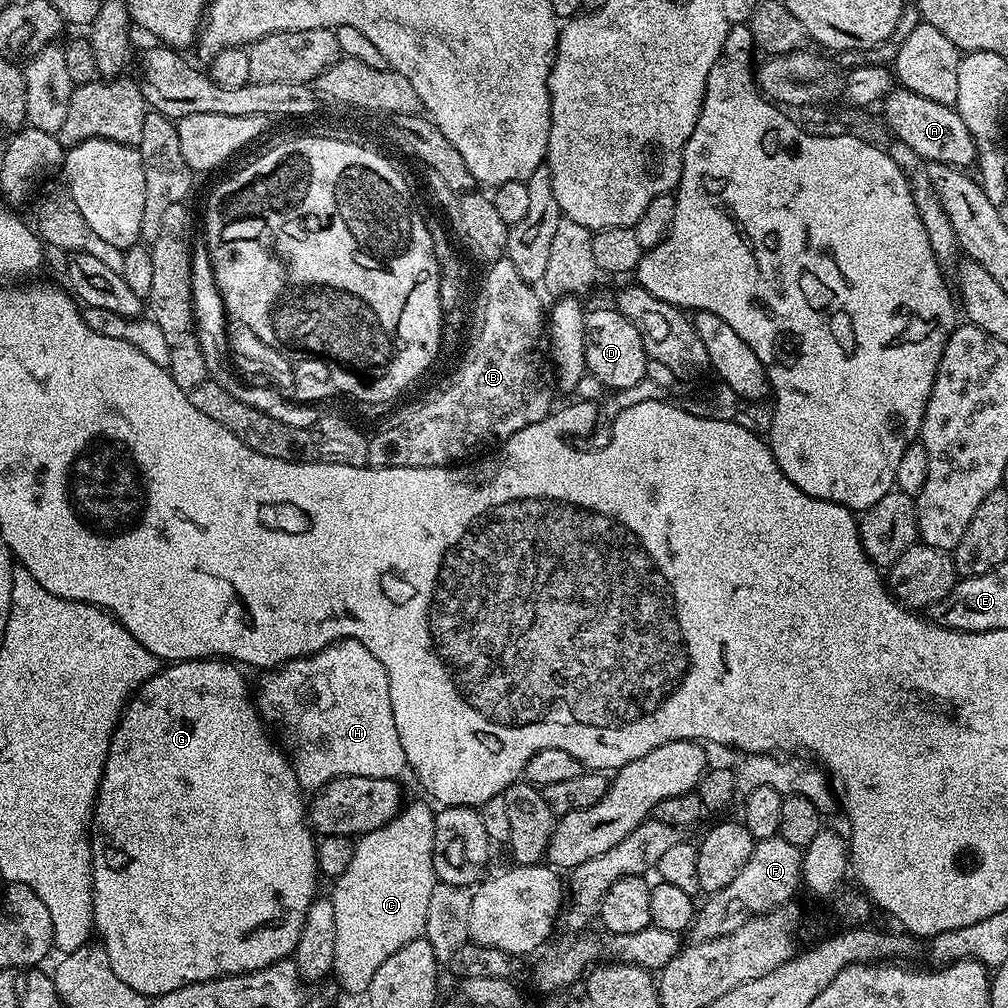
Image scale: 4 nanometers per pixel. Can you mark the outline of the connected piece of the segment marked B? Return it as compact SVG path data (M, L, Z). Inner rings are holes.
M501 258L498 260L493 260L491 263L487 265L488 273L484 276L484 285L480 288L480 305L476 308L476 325L471 325L470 328L470 335L467 337L466 343L463 345L462 348L462 357L464 356L464 361L461 362L460 365L456 368L456 373L452 376L452 381L449 382L448 385L445 386L444 389L441 390L437 396L432 396L429 398L425 404L420 404L417 406L416 409L413 410L412 413L409 414L405 420L400 420L397 424L392 424L389 428L384 428L381 430L380 433L377 434L375 437L374 435L368 441L368 464L374 468L446 468L452 465L455 465L457 462L464 462L467 461L469 458L475 457L477 454L475 452L480 452L483 448L488 448L487 450L495 449L497 446L504 443L504 441L509 440L511 436L514 434L518 434L518 430L526 430L526 426L534 426L534 422L542 422L548 415L553 411L554 403L552 404L552 388L553 385L550 383L550 364L549 361L546 359L546 304L544 308L544 304L540 301L540 296L536 293L537 289L533 287L531 284L527 284L525 280L522 278L522 274L518 274L517 267L514 266L514 262L510 262L506 258Z

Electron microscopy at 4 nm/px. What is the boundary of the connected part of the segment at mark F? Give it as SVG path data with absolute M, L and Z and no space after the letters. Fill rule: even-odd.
M781 836L756 841L750 854L750 862L742 866L742 871L722 890L711 893L703 905L699 905L696 919L690 929L691 939L702 943L738 930L747 920L752 920L763 912L787 905L796 891L801 891L804 875L804 853Z

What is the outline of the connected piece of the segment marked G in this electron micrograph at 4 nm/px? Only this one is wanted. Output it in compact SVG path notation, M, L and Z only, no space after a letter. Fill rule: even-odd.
M209 658L207 660L182 660L169 663L155 672L149 680L132 693L132 699L124 707L124 713L116 724L116 729L110 742L110 750L106 758L106 766L102 770L100 789L96 792L96 806L90 821L90 839L92 842L92 897L94 898L94 922L95 931L104 945L106 954L110 958L110 966L126 986L138 990L138 994L149 998L155 998L162 994L170 994L170 990L178 990L182 986L190 986L194 982L206 982L219 976L233 976L243 972L259 972L261 968L270 966L279 960L287 960L293 955L298 946L298 938L302 934L302 926L306 922L306 914L310 910L313 900L317 899L316 880L318 881L318 869L316 866L316 842L317 837L306 819L306 800L303 800L302 789L296 781L296 775L292 765L288 763L288 757L274 743L273 737L266 731L266 725L260 718L260 713L250 695L250 684L244 681L241 669L235 663L224 658Z

